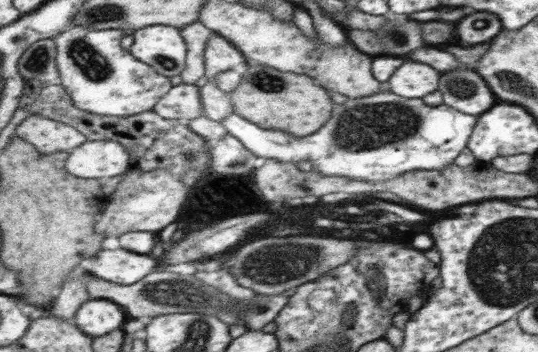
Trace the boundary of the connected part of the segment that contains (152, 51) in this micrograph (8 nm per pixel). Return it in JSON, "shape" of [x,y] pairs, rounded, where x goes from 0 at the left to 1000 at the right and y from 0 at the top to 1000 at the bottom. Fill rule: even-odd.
{"shape":[[[279,71],[242,94],[240,125],[245,151],[286,193],[290,207],[323,219],[346,190],[348,128],[336,85],[323,77]]]}

